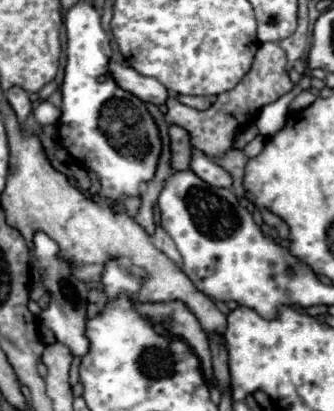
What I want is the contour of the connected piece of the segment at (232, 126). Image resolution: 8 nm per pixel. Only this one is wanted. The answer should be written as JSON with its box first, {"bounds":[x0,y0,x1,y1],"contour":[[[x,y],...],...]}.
{"bounds":[167,42,293,156],"contour":[[[267,42],[267,44],[261,44],[257,54],[255,54],[255,60],[253,60],[253,66],[251,70],[245,74],[245,78],[233,88],[233,90],[227,90],[223,94],[217,96],[215,104],[207,110],[195,110],[191,106],[185,106],[181,102],[177,102],[177,98],[169,98],[167,100],[167,124],[179,124],[183,126],[189,134],[191,134],[191,144],[193,148],[199,148],[203,150],[207,156],[221,156],[223,152],[227,152],[231,148],[231,142],[233,142],[233,136],[247,128],[255,116],[259,114],[259,110],[265,106],[265,104],[271,104],[275,102],[277,98],[281,98],[283,94],[291,92],[293,88],[293,82],[289,80],[289,74],[285,70],[287,66],[287,56],[283,52],[281,46],[273,44],[273,42]]]}

